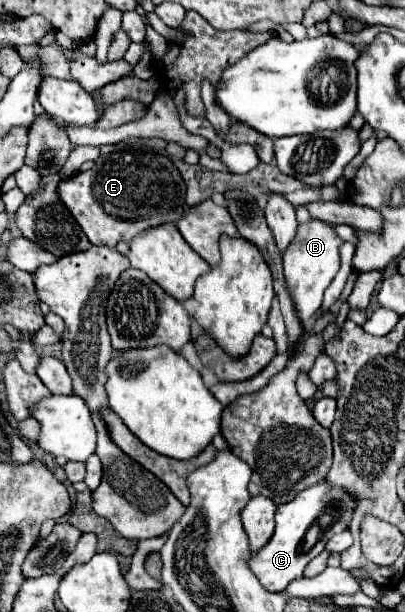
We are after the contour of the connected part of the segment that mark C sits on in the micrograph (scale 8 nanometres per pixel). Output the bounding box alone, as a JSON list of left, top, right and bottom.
[249,481,357,593]

